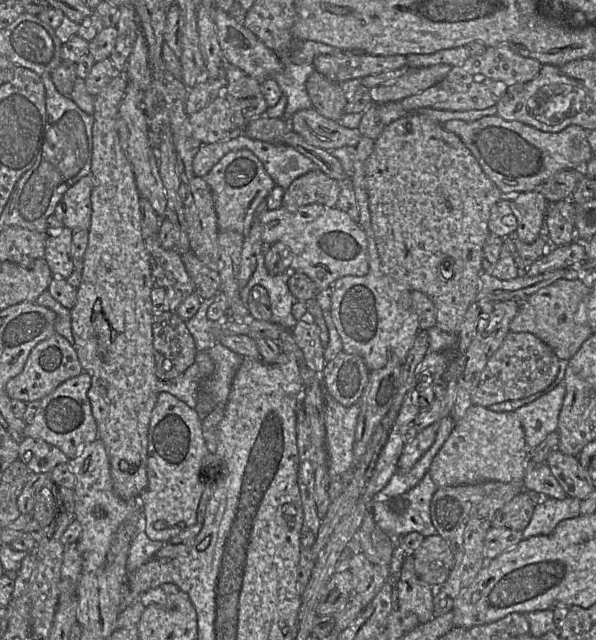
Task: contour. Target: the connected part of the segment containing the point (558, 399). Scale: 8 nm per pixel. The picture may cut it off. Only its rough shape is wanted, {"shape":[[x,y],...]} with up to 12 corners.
{"shape":[[565,383],[514,411],[528,451],[558,430]]}

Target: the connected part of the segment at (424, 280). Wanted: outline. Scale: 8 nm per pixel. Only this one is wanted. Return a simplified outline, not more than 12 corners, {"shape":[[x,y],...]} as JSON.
{"shape":[[417,111],[365,162],[384,273],[457,334],[504,195]]}

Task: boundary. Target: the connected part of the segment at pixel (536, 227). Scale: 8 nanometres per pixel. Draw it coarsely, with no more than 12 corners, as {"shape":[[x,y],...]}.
{"shape":[[538,190],[512,197],[516,235],[534,242],[544,231],[548,201]]}

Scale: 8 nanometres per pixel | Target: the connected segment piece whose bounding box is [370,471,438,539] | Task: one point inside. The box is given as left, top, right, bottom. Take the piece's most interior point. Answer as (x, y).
(415, 517)

